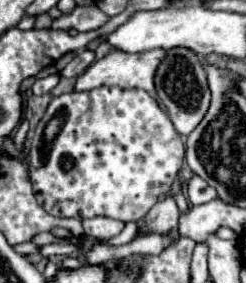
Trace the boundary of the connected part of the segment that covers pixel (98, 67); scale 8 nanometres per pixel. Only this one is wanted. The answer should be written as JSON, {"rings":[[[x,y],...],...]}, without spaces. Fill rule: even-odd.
{"rings":[[[163,48],[149,50],[149,52],[137,52],[129,54],[123,50],[111,50],[101,60],[95,60],[79,78],[75,84],[75,90],[91,90],[97,86],[121,86],[121,88],[143,88],[151,94],[155,92],[155,74],[159,64],[165,60],[167,52]]]}

